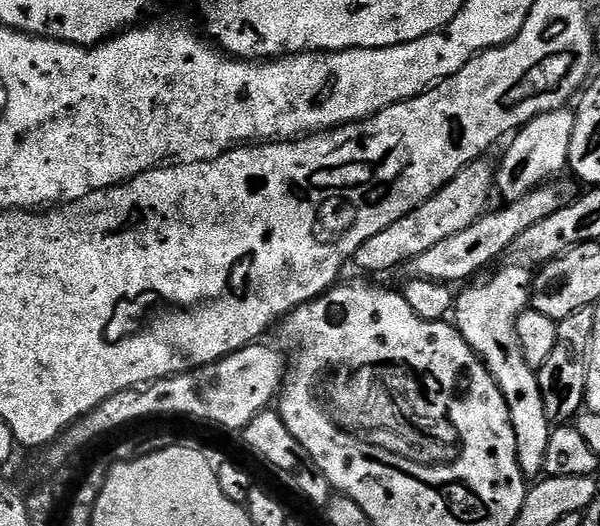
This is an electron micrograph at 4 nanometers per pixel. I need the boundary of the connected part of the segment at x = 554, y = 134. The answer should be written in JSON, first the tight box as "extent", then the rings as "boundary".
{"extent":[494,107,575,202],"boundary":[[[565,107],[538,115],[533,121],[517,129],[507,142],[508,150],[505,151],[500,165],[498,161],[498,168],[494,173],[495,192],[501,193],[505,202],[517,201],[522,199],[522,195],[530,195],[530,191],[549,184],[560,172],[565,172],[568,169],[570,139],[574,135],[575,122],[575,112]]]}

